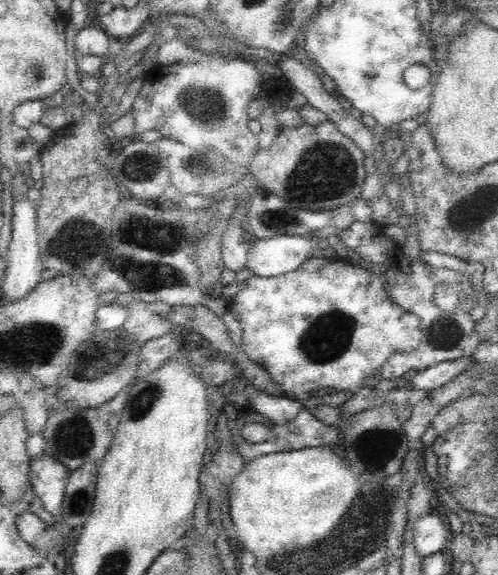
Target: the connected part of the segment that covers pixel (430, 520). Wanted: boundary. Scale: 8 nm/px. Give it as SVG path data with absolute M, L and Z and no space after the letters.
M429 513L417 519L412 529L414 547L419 555L427 557L443 551L449 531L436 513Z

